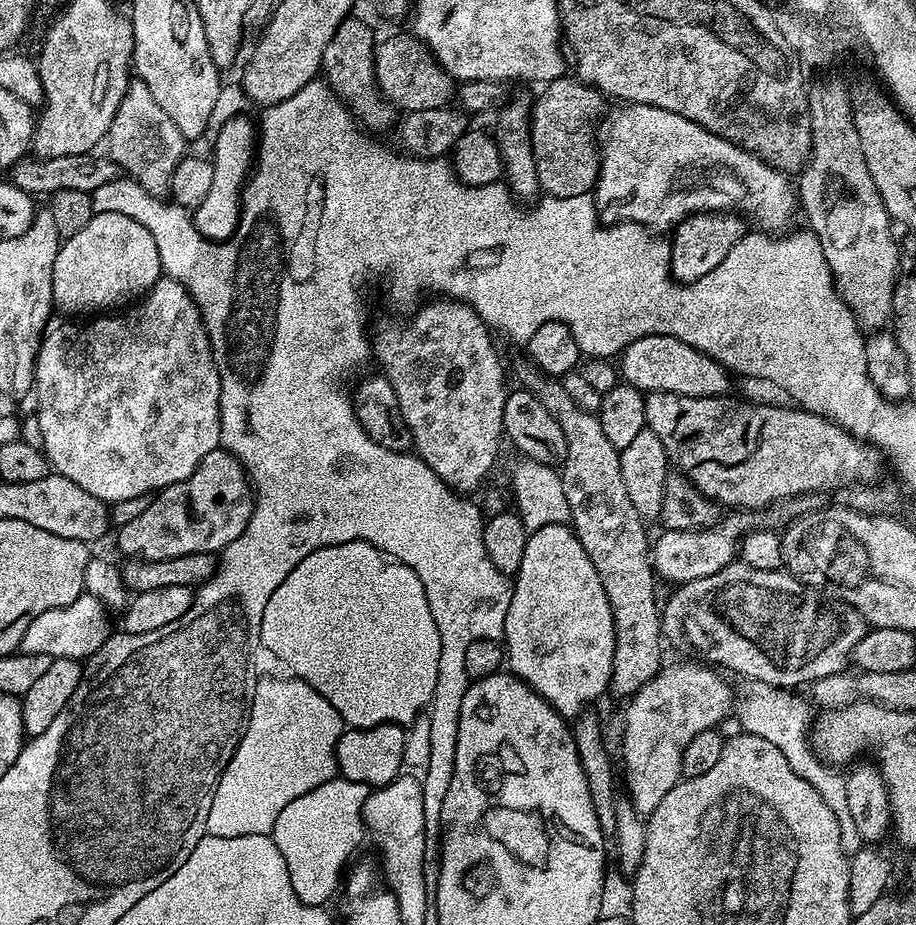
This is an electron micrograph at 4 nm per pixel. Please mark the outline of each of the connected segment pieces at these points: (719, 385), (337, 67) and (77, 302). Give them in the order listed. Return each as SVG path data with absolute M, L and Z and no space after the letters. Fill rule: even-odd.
M647 336L625 348L618 360L619 375L633 388L650 392L673 392L683 396L722 396L729 391L729 373L723 364L705 356L694 346L673 336Z
M355 18L343 20L338 30L334 30L334 38L330 38L330 43L326 45L320 63L328 87L347 105L353 117L373 133L386 131L398 120L397 109L389 100L381 97L380 90L376 87L377 43L377 37L372 37L372 28L366 21Z
M98 212L78 234L61 243L58 258L54 258L52 303L64 312L96 314L101 310L116 310L143 297L161 275L158 246L154 246L150 230L138 226L126 214Z

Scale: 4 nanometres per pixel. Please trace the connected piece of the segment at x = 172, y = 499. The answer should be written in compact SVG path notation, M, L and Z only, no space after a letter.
M218 447L202 458L190 478L160 489L138 518L119 525L115 529L116 544L125 557L141 560L170 560L203 552L220 554L246 530L253 503L254 489L244 465Z

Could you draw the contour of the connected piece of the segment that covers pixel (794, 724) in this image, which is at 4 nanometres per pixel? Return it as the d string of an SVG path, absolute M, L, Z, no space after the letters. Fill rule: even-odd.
M752 686L740 704L740 724L745 733L758 738L766 738L773 746L778 746L790 770L809 789L845 787L845 777L839 776L835 767L829 766L815 755L810 743L810 729L813 727L812 713L808 710L809 701L799 700L787 688Z

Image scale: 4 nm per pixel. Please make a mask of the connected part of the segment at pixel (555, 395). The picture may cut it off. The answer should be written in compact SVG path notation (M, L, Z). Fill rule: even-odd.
M527 362L520 368L520 380L525 389L536 395L538 402L554 414L554 418L562 426L562 434L566 434L568 457L562 465L566 500L572 511L571 527L582 542L590 562L594 562L594 570L598 570L598 578L602 578L602 586L606 590L606 598L610 598L610 606L614 614L616 630L616 646L614 648L614 670L612 671L611 695L631 698L638 689L646 686L662 671L660 664L660 644L662 645L662 608L656 604L656 584L658 577L652 567L650 555L650 536L644 533L645 521L641 520L638 510L634 510L634 502L630 502L630 494L626 494L626 482L622 480L620 453L606 438L602 431L599 415L582 410L570 394L566 394L563 383L557 377L548 375L535 363Z

